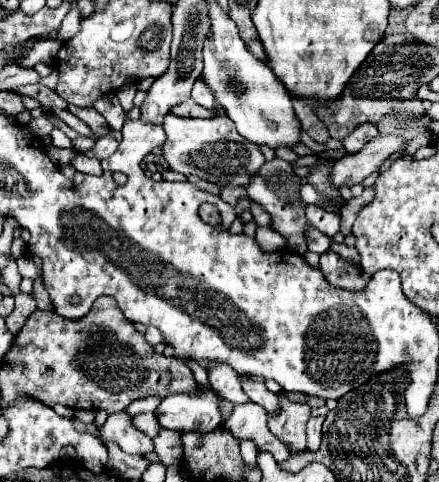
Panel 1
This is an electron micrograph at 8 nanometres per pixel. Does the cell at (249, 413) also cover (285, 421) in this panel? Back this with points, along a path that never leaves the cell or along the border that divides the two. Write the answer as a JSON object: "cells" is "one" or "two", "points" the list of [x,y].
{"cells":"two","points":[[268,418],[267,423],[270,432],[278,440],[288,445],[293,455]]}

